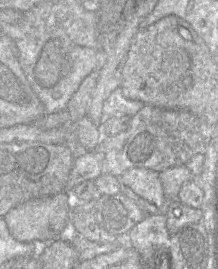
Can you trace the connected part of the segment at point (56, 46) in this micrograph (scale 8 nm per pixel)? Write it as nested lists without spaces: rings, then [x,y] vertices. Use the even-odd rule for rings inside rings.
[[[49,40],[43,47],[35,66],[35,77],[45,88],[53,87],[61,77],[63,43]]]

